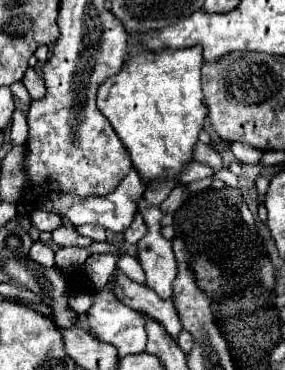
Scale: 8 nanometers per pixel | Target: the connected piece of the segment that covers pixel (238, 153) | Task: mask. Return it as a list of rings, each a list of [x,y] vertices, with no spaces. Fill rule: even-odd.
[[[232,144],[232,152],[244,164],[258,164],[262,158],[260,150],[256,150],[252,146],[244,146],[244,144]]]

